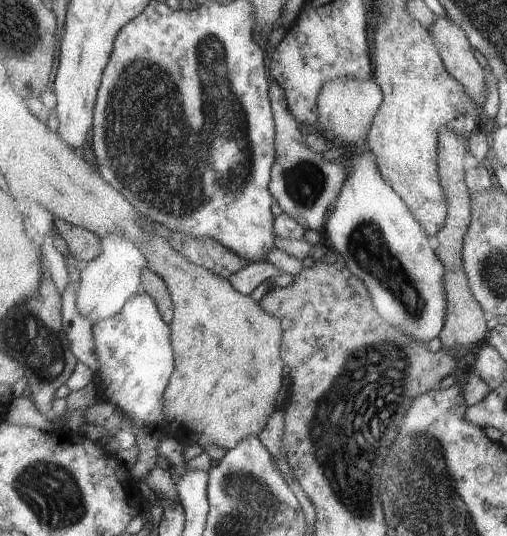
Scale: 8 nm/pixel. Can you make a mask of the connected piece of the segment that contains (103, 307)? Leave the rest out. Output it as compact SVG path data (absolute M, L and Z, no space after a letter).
M110 234L101 237L103 250L101 254L82 269L82 279L77 291L79 312L94 323L118 315L126 302L135 295L145 291L142 285L142 270L149 267L148 260L141 249L126 236Z

